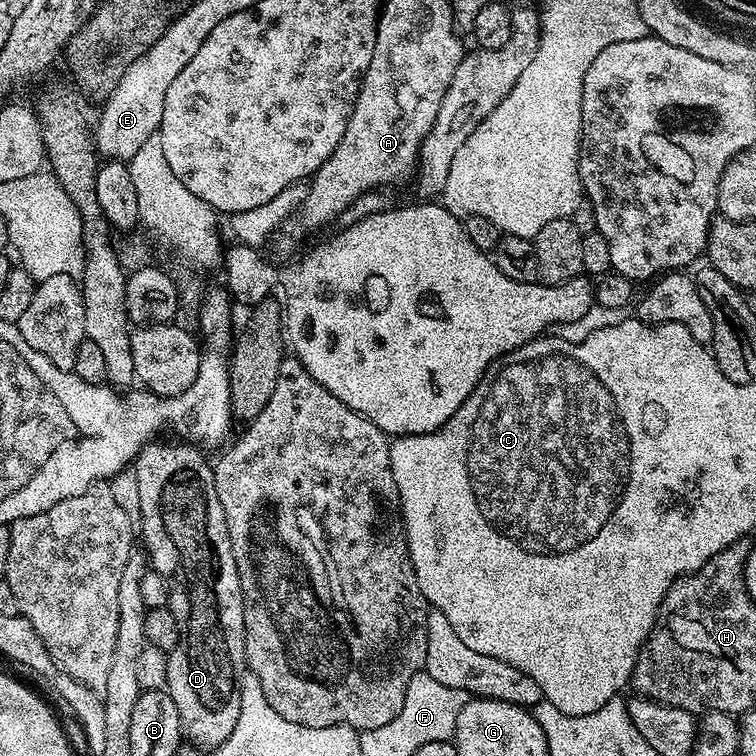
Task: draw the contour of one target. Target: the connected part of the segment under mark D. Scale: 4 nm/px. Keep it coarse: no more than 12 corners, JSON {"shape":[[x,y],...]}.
{"shape":[[191,442],[134,457],[138,532],[180,641],[183,739],[230,738],[246,674],[242,586]]}

